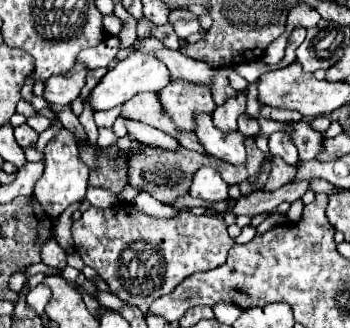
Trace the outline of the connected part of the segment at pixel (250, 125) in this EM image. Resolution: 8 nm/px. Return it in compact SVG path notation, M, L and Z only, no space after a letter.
M242 113L242 115L238 117L238 131L240 131L244 137L254 137L254 135L258 135L258 131L260 131L260 123L258 123L258 119L250 117L248 113Z

